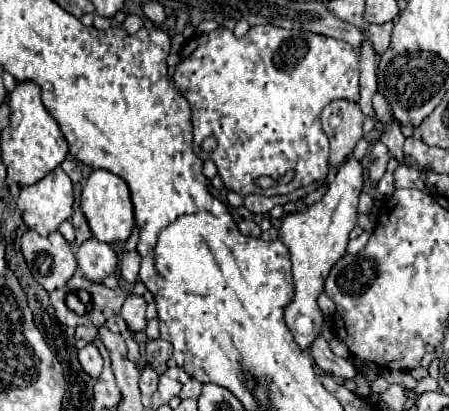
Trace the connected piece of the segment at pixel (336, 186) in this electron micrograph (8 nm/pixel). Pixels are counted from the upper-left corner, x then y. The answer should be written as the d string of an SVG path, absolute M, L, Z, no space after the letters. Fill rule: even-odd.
M349 157L345 161L345 165L341 165L337 169L323 199L313 203L303 213L285 215L285 219L281 223L279 239L289 249L291 263L293 263L293 279L295 279L295 299L285 309L285 323L301 349L307 349L313 343L313 339L321 333L323 315L317 307L317 295L323 291L323 283L325 283L331 267L345 255L345 249L349 243L349 233L357 225L357 203L359 203L361 189L363 189L363 167L359 161ZM301 317L307 317L311 321L313 331L297 331L295 325L297 325L297 319L301 319Z

